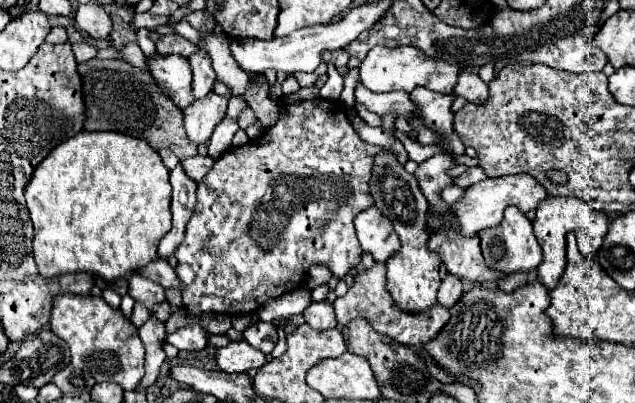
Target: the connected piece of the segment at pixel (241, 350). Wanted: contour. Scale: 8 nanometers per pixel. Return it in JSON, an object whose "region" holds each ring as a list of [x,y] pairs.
{"region":[[[234,341],[218,349],[216,361],[226,373],[244,373],[248,369],[260,369],[266,363],[266,355],[246,341]]]}

